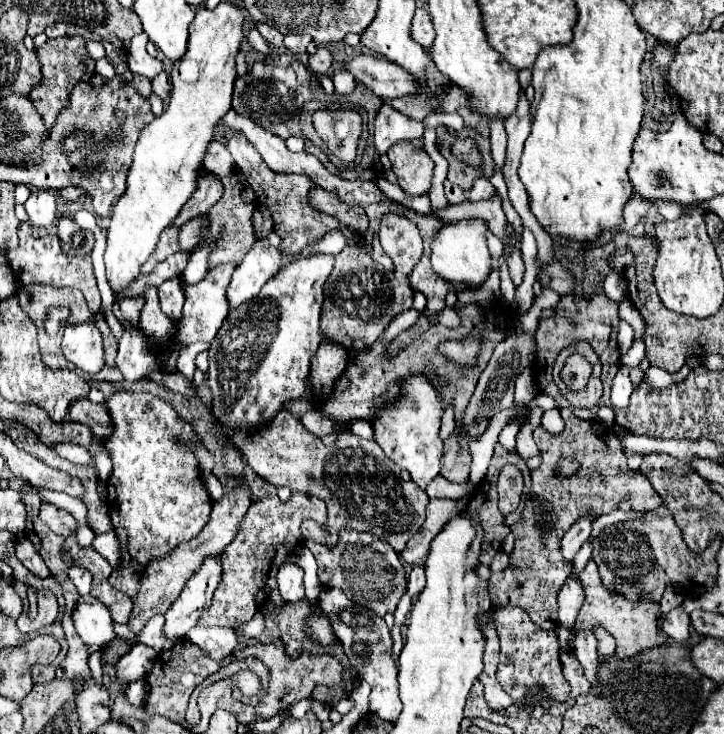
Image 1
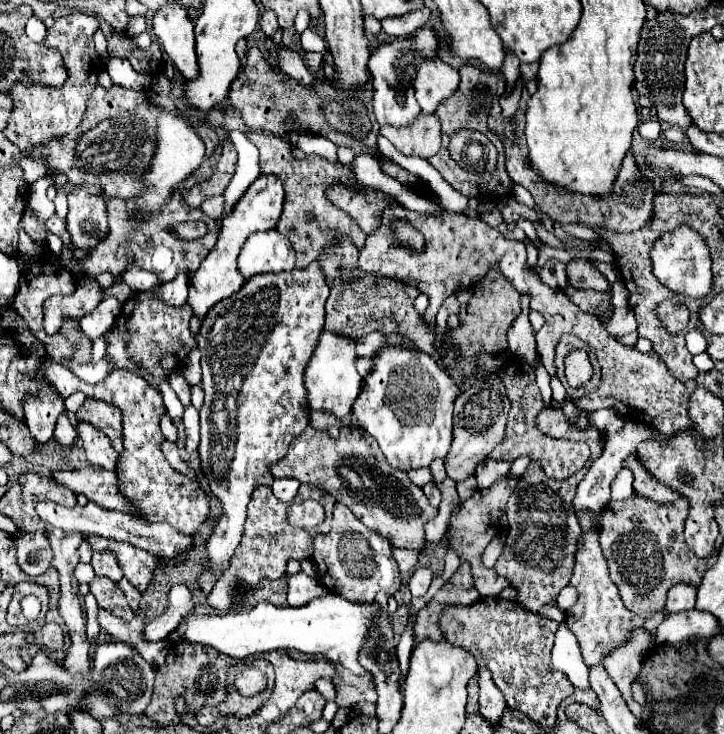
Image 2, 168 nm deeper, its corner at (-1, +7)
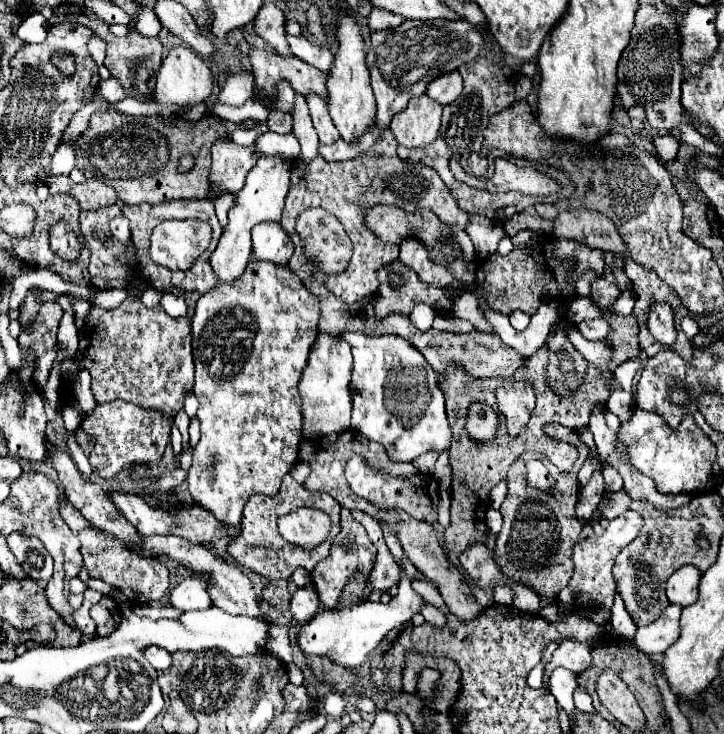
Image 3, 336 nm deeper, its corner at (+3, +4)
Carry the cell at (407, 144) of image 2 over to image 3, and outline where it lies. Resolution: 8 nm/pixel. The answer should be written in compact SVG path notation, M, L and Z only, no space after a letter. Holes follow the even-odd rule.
M411 97L407 107L391 119L391 131L403 147L427 147L435 141L441 125L441 105L431 97Z

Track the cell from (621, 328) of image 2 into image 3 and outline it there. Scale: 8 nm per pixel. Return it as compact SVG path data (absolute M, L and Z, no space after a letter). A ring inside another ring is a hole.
M589 319L579 323L579 331L583 333L585 339L589 341L599 341L609 335L609 325L603 319Z

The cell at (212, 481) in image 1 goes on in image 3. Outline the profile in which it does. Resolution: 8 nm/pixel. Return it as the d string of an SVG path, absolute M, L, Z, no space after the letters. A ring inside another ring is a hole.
M111 401L97 405L95 413L87 415L81 423L83 431L97 439L93 453L89 455L91 469L101 479L115 479L123 467L141 461L159 461L165 445L169 443L173 417L159 413L159 409L143 409L127 401Z

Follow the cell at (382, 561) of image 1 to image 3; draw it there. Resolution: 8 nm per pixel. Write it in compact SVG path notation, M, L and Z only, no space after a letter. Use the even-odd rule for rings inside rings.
M343 509L341 511L341 533L335 537L335 541L331 545L329 557L323 559L323 561L319 561L319 565L311 573L315 589L317 589L323 605L327 605L329 609L333 609L337 605L339 593L343 591L343 585L349 581L351 573L355 569L367 569L367 575L369 575L369 571L373 569L373 565L375 565L375 547L373 547L371 539L367 537L365 527L361 523L357 523L347 509Z

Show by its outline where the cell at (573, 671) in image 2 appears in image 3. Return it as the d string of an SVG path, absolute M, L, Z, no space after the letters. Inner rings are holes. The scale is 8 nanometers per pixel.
M575 689L575 707L587 715L595 715L595 709L591 705L591 697L583 689Z

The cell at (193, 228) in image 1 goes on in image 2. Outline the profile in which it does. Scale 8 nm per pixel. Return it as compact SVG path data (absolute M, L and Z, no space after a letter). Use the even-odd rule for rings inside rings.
M211 196L211 198L207 198L207 202L203 200L201 210L215 220L223 212L223 196Z

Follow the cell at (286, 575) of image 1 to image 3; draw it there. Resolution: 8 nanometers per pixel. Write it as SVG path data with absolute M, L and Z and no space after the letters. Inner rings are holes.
M301 587L297 593L291 597L291 613L299 623L307 623L315 617L317 607L319 607L319 595L315 593L313 587Z

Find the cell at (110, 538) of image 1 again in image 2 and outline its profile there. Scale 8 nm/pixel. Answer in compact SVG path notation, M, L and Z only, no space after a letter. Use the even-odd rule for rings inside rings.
M111 550L95 552L95 554L93 554L93 560L91 560L91 566L93 566L95 574L109 576L109 578L115 580L115 582L119 582L119 580L123 578L121 566L119 566L119 562L117 562L117 554L111 552Z

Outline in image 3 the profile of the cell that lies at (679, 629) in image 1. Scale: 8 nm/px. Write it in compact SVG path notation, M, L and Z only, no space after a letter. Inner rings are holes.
M685 565L677 569L667 581L669 601L683 607L695 603L699 593L699 579L701 579L701 571L695 565Z

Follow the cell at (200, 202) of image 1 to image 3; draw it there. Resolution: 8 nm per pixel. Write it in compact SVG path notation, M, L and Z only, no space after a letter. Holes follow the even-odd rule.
M228 138L219 139L213 145L211 183L215 189L227 189L227 193L235 195L245 185L245 177L255 165L257 157L255 145L245 147Z

